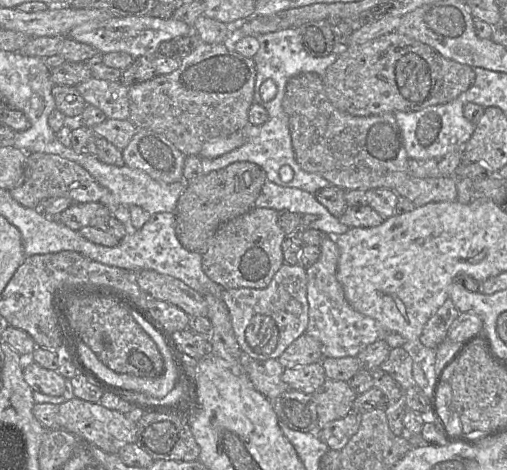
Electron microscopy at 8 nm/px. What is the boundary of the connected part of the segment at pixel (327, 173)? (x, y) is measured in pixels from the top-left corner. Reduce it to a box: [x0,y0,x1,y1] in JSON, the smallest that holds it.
[282,72,457,207]

